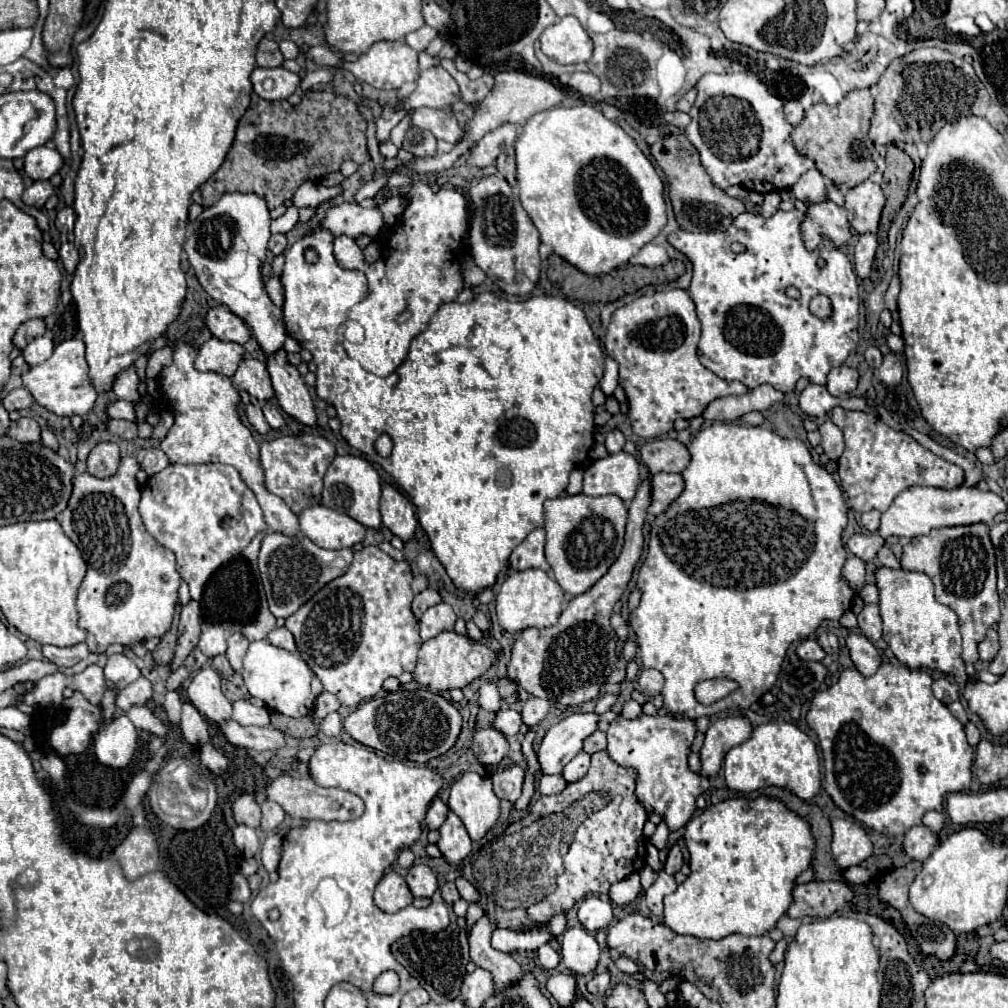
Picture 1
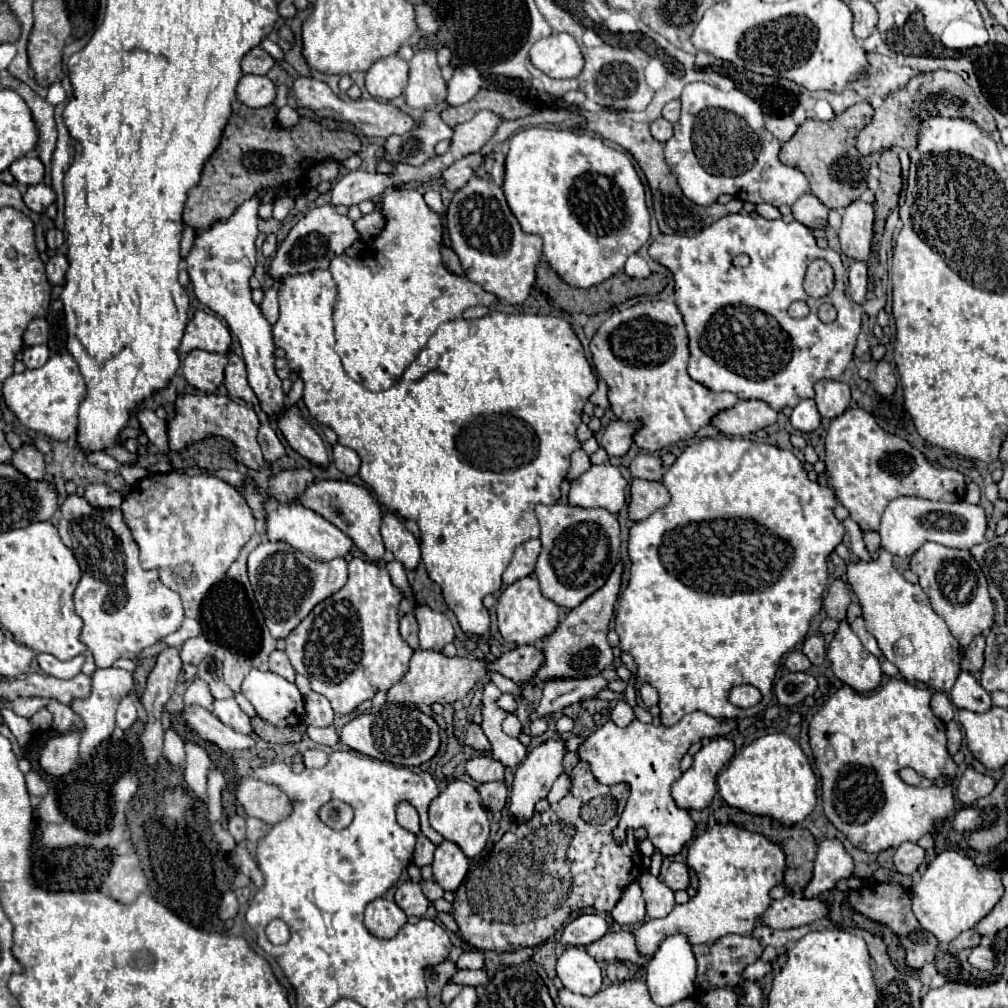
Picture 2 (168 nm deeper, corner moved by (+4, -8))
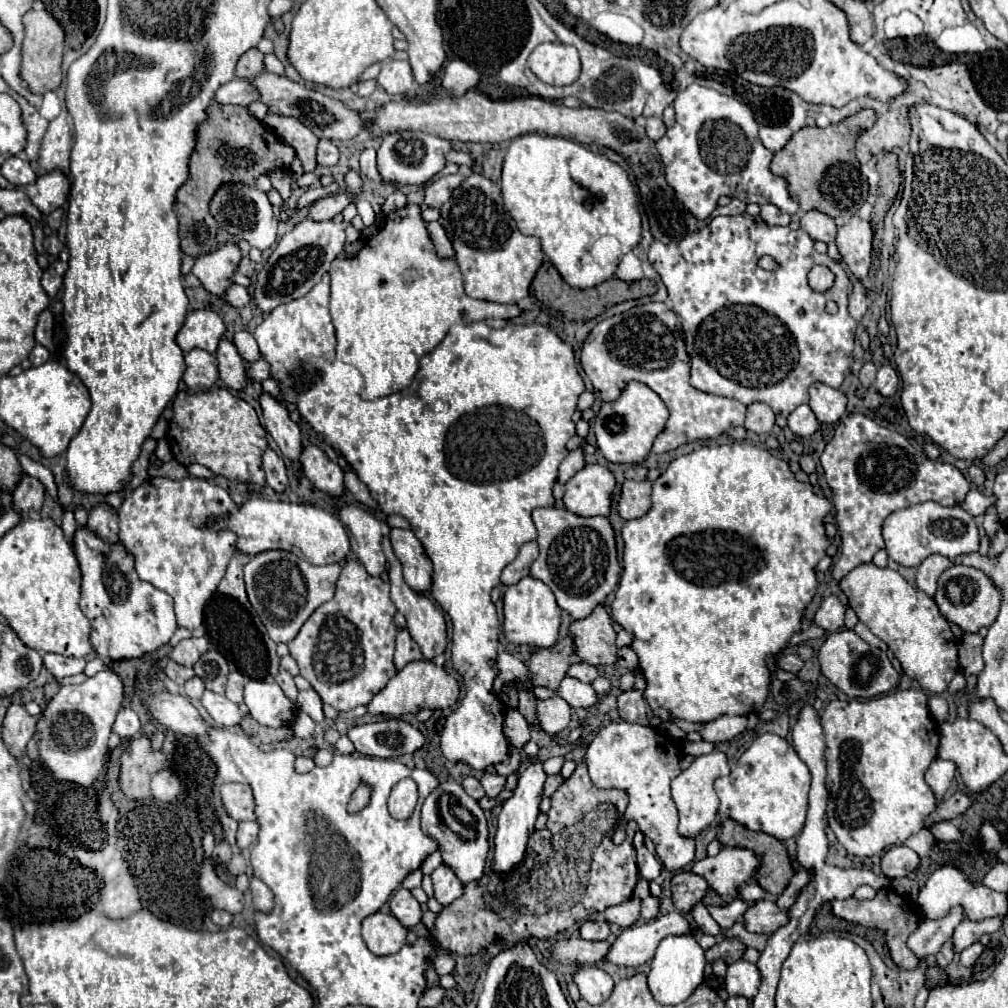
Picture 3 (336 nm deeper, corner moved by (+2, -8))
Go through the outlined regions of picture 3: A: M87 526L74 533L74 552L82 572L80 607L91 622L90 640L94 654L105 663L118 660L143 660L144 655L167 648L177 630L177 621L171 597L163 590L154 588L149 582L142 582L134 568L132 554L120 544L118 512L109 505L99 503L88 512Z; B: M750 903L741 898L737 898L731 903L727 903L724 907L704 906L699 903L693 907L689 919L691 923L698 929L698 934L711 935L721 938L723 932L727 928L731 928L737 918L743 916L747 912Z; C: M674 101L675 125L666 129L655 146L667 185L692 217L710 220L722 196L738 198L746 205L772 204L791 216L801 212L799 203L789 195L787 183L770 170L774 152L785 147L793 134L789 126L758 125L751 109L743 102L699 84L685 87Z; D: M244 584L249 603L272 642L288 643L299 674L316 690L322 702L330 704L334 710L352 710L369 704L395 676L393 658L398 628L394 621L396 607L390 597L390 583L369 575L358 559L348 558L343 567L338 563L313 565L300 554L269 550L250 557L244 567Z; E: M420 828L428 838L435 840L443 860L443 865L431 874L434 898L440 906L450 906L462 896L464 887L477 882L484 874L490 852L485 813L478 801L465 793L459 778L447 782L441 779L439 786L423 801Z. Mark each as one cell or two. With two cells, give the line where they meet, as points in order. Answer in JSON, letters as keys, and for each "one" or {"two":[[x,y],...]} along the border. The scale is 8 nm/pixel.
{"A":{"two":[[86,527],[108,544],[119,543]]},"B":{"two":[[706,906],[706,910],[719,926],[722,933]]},"C":{"two":[[760,125],[757,131],[757,138],[773,153]]},"D":{"two":[[342,567],[334,584],[333,595],[314,611],[288,643]]},"E":{"two":[[443,865],[446,865],[459,883],[464,886]]}}

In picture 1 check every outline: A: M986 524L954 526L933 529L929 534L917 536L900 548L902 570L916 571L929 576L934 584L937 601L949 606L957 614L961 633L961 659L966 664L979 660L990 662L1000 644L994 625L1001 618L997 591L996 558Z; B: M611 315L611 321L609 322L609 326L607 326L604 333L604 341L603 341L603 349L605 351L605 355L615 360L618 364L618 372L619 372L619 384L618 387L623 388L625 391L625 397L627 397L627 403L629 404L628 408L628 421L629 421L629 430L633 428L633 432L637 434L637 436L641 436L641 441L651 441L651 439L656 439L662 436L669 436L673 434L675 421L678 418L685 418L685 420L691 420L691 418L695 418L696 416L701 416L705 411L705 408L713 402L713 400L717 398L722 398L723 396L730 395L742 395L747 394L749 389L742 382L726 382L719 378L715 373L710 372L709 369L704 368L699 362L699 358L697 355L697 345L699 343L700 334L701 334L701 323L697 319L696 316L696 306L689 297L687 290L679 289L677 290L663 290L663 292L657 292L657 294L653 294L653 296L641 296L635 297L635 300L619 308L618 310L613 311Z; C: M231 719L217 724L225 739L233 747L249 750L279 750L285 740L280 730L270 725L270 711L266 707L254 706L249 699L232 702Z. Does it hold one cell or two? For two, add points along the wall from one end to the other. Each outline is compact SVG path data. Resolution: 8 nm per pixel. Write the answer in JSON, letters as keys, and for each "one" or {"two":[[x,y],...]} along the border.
{"A":{"two":[[993,627],[977,644],[977,653],[980,659]]},"B":"one","C":{"two":[[231,719],[243,725],[269,725]]}}

